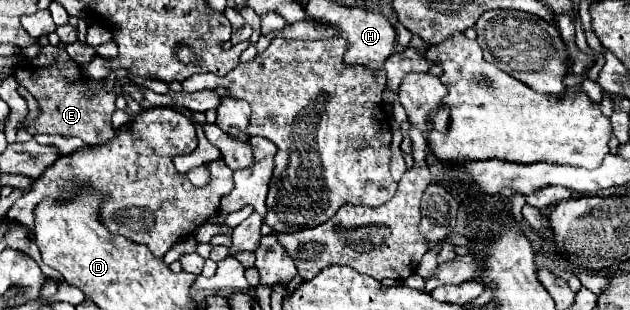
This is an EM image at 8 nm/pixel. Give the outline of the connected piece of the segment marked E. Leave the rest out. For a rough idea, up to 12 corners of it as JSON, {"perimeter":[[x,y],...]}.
{"perimeter":[[62,46],[16,68],[38,100],[36,134],[104,144],[116,94],[86,90]]}

